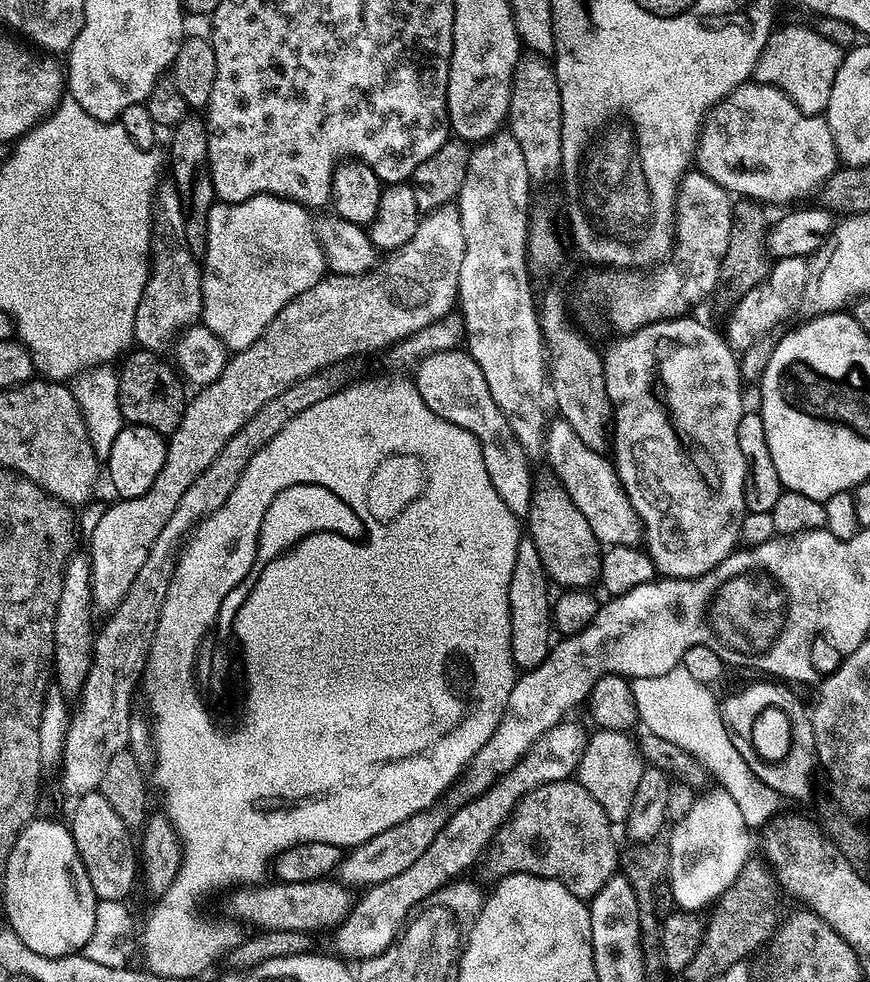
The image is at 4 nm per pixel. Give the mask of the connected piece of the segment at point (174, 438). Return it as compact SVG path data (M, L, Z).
M455 203L442 206L436 212L429 212L423 217L414 232L414 238L406 242L406 246L397 248L387 257L388 265L384 272L371 270L359 276L325 275L324 279L310 286L298 298L286 302L282 310L266 326L264 333L246 350L229 355L228 364L222 374L214 378L214 382L203 385L196 397L185 403L182 422L178 422L178 430L167 437L168 449L166 462L162 470L158 470L158 478L154 478L154 486L146 490L138 498L129 500L117 499L100 516L100 521L92 528L92 607L97 613L110 614L126 598L126 590L130 590L130 582L134 582L142 562L146 562L146 554L150 554L150 546L154 546L154 538L158 538L162 526L174 514L174 506L186 494L186 486L202 474L222 454L222 448L266 402L278 398L282 390L294 386L302 378L323 373L324 368L336 364L339 360L348 360L359 352L376 352L379 348L391 349L394 344L406 339L423 327L430 326L444 315L451 313L458 304L458 274L462 270L462 254L466 250L466 238L462 238L462 218L459 207Z

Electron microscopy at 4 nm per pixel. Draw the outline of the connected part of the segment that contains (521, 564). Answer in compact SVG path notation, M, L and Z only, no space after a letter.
M521 535L518 542L518 554L514 554L514 570L510 573L510 650L512 661L517 669L527 670L537 668L548 656L550 634L554 626L552 607L550 605L550 581L548 572L544 568L542 558L538 554L538 546L534 546L532 537Z

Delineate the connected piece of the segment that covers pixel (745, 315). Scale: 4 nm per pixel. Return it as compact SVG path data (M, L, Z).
M795 256L794 258L782 258L776 260L771 265L771 272L765 277L760 284L754 286L750 291L741 295L736 305L728 312L728 321L725 322L724 328L722 327L722 335L725 340L728 341L728 345L731 346L733 352L737 354L744 354L743 352L747 348L752 348L760 339L763 338L767 332L772 332L779 326L783 320L788 320L799 309L801 310L804 303L803 295L806 291L806 284L808 283L807 274L810 269L810 264L805 257Z

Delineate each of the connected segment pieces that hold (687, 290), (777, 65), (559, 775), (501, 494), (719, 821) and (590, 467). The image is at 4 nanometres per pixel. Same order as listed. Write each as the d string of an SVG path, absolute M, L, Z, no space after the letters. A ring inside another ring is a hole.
M699 170L685 172L676 195L676 242L670 259L659 269L660 280L652 280L652 316L664 320L683 316L691 304L718 288L722 260L730 240L733 197L721 184Z
M792 24L789 28L777 27L768 35L766 46L756 63L755 83L771 84L785 92L802 110L811 116L821 115L830 102L830 90L834 90L834 78L842 59L842 48L832 40L827 40L812 28Z
M572 718L555 724L549 732L540 736L536 745L505 776L500 777L478 798L466 802L449 815L438 838L434 838L434 842L426 846L426 854L422 854L422 858L418 858L414 866L359 893L358 899L349 908L348 915L335 925L335 951L348 962L363 962L386 951L423 900L430 898L430 894L434 894L439 888L463 877L467 873L464 871L483 852L485 855L486 849L495 841L496 833L504 827L522 797L530 794L530 790L538 790L538 786L569 779L575 773L584 747L588 745L588 737L589 733L583 732Z
M464 350L434 353L415 367L414 375L422 402L426 402L438 418L446 418L446 422L454 422L454 426L462 426L462 430L470 430L470 434L478 438L482 462L486 462L486 474L490 474L490 482L494 490L498 490L498 498L506 502L510 514L517 518L527 517L533 511L533 465L522 446L518 446L518 438L514 438L514 430L510 430L506 414L498 410L498 402L494 402L490 395L490 386L486 386L486 378L482 370L478 370L478 362L474 362L474 358Z
M723 790L712 791L697 795L690 810L675 821L676 825L671 825L666 884L672 887L675 907L689 914L699 913L699 908L707 909L715 904L753 855L753 833L742 818L737 803Z
M559 418L553 419L546 429L544 450L546 464L552 467L557 482L564 487L563 495L575 508L582 510L586 522L590 522L590 530L594 530L594 534L599 538L601 545L636 546L641 543L642 525L640 515L634 510L613 461L609 457L607 460L607 455L590 450L590 446L586 446L586 442L582 442L582 438L578 438L578 434L574 434L574 426L570 426L570 422Z

